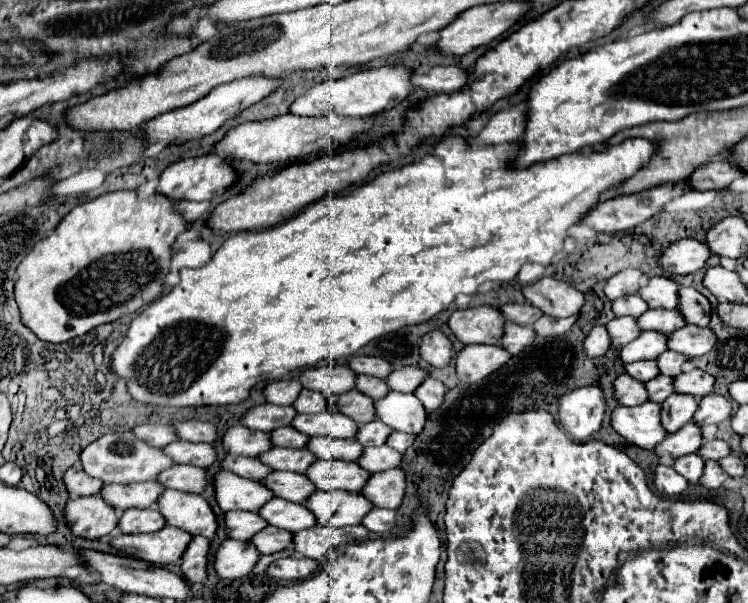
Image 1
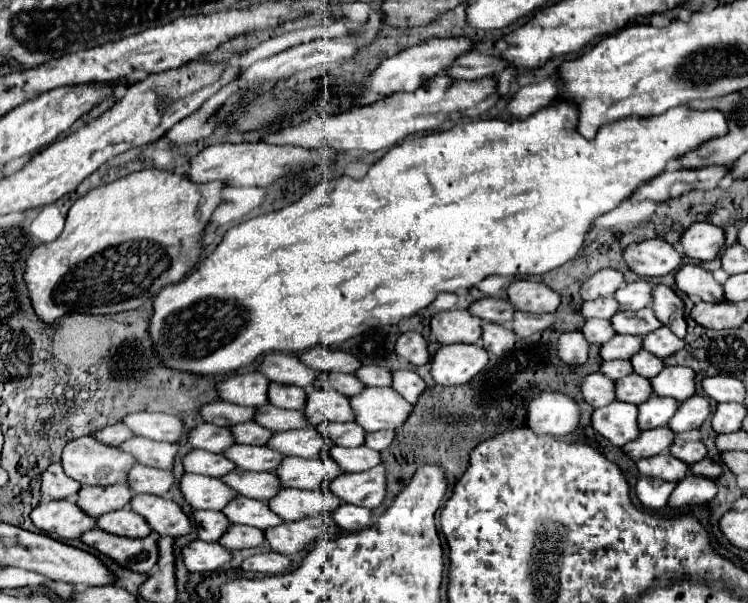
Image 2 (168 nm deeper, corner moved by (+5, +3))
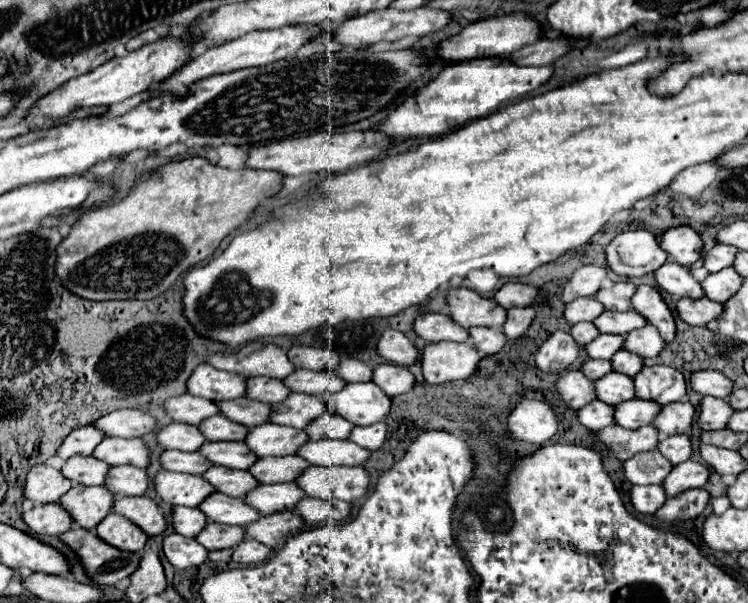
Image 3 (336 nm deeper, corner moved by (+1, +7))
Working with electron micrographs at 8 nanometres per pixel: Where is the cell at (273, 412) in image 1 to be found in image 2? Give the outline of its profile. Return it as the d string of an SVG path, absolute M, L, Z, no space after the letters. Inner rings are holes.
M220 401L220 403L204 405L200 413L202 413L202 417L204 417L206 423L216 421L214 425L220 425L220 427L226 425L226 427L230 427L230 425L238 425L238 423L244 423L244 421L252 421L256 409L248 409L248 407L240 407L240 405L232 405L232 403ZM230 419L240 419L240 421L230 423Z

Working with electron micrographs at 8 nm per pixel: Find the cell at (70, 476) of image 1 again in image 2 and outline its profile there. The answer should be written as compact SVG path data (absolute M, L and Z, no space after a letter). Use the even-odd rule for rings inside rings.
M52 463L42 473L42 499L41 503L47 503L55 499L74 499L80 491L80 483L72 481L60 463Z

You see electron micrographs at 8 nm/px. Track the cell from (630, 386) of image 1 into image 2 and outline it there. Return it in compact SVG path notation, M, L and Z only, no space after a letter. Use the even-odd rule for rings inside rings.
M592 373L582 381L582 395L592 407L604 407L616 401L616 385L604 373Z

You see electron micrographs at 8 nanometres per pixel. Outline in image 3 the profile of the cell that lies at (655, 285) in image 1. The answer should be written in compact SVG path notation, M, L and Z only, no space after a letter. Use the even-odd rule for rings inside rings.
M620 281L610 287L600 289L594 297L604 305L606 311L628 311L630 309L630 297L634 295L636 285L630 281Z

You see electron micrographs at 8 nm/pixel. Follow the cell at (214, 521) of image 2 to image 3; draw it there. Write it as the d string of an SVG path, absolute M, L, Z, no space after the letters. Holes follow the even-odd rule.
M174 507L172 509L172 527L176 533L184 537L196 537L206 525L206 517L198 509L190 507Z

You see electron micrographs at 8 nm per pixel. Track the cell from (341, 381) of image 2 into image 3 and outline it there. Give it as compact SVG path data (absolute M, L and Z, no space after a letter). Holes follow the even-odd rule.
M296 369L282 381L284 385L288 385L290 391L306 393L306 395L324 395L330 391L340 391L346 385L330 371L308 371L308 369Z

